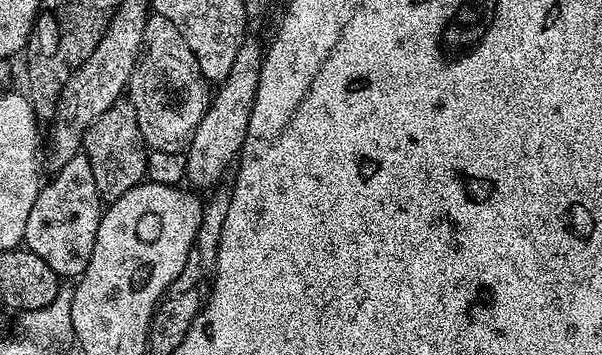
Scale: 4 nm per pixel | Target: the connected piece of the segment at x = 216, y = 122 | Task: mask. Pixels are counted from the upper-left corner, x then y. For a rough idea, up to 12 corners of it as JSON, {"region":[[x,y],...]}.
{"region":[[253,37],[216,84],[189,141],[190,188],[238,162],[259,89]]}

